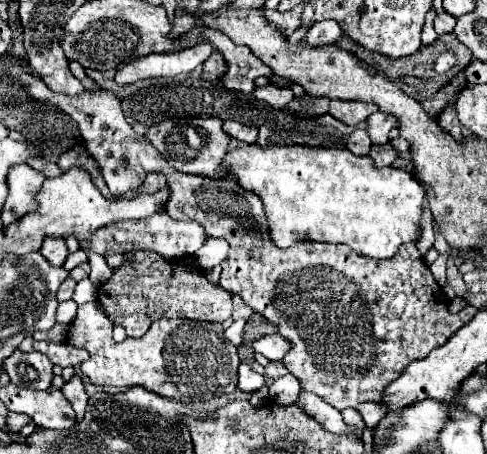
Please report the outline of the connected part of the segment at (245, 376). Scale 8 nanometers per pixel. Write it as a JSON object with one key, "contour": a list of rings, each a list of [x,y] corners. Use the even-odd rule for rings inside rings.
{"contour":[[[249,364],[239,366],[239,390],[243,392],[257,392],[261,386],[265,386],[265,378],[257,372],[253,372],[253,368]]]}

